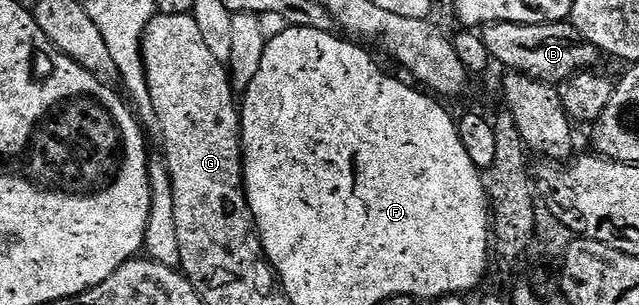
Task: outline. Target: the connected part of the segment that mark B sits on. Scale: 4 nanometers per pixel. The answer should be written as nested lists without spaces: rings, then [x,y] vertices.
[[[494,21],[491,25],[482,26],[481,36],[492,62],[499,64],[500,61],[504,70],[525,73],[552,83],[569,79],[569,75],[583,69],[598,66],[601,59],[601,52],[596,45],[582,37],[574,25],[562,21],[548,25]]]

